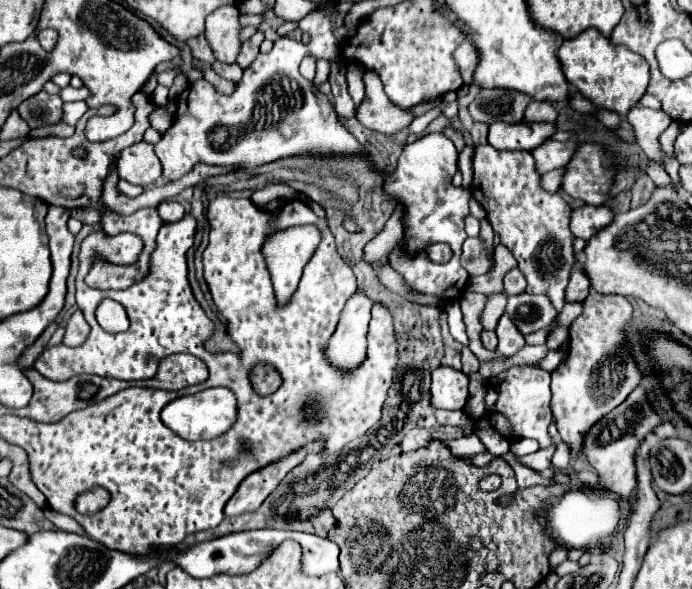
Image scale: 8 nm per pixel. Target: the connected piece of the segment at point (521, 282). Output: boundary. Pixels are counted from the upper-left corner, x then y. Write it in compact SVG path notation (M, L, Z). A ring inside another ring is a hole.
M512 268L504 276L504 292L508 296L512 296L512 294L522 294L524 290L526 290L526 278L522 276L522 272L518 268Z

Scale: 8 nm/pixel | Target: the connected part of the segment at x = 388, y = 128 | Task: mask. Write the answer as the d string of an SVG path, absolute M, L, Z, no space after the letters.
M364 72L364 84L366 84L366 96L358 106L358 114L356 114L362 126L376 130L384 136L394 136L396 132L412 124L416 116L388 102L388 96L382 90L380 78L374 72Z

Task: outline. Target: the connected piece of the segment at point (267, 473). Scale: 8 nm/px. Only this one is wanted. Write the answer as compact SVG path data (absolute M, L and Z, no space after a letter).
M308 446L298 448L296 452L290 452L288 456L252 472L250 476L246 476L238 490L234 492L234 496L228 500L224 514L226 516L240 516L246 512L254 512L260 508L260 504L276 490L276 486L282 482L282 478L294 468L298 466L306 454L310 452Z

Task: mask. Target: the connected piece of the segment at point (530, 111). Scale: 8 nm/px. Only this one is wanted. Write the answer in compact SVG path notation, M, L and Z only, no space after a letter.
M532 100L532 104L528 104L526 112L524 112L524 120L526 122L548 122L554 124L558 116L558 110L552 102L536 102Z

